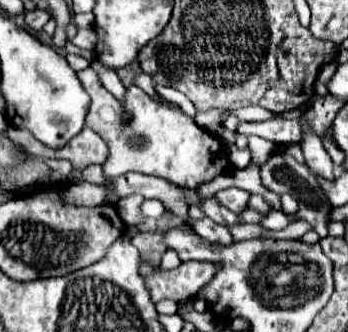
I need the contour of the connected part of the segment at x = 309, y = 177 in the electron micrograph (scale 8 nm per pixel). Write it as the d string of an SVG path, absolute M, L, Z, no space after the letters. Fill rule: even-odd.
M278 150L274 152L268 162L262 166L260 170L260 178L262 178L262 186L266 186L268 190L276 192L276 194L290 194L292 198L298 200L298 204L306 210L306 222L320 234L320 238L324 238L328 234L328 226L330 226L330 212L332 212L332 204L326 196L326 192L322 192L314 172L308 168L308 164L298 162L294 156Z

